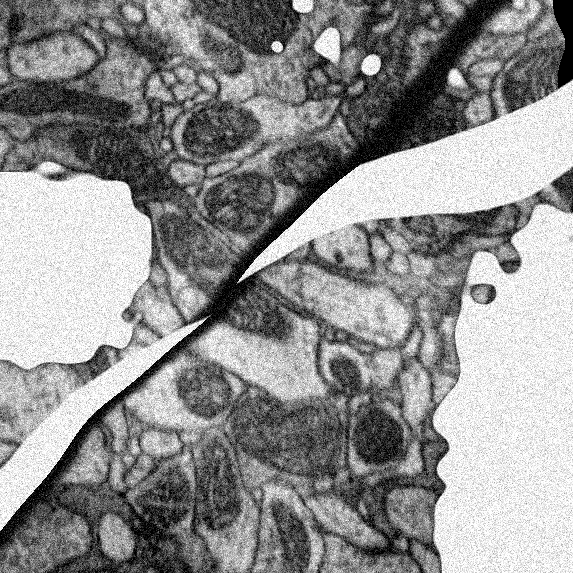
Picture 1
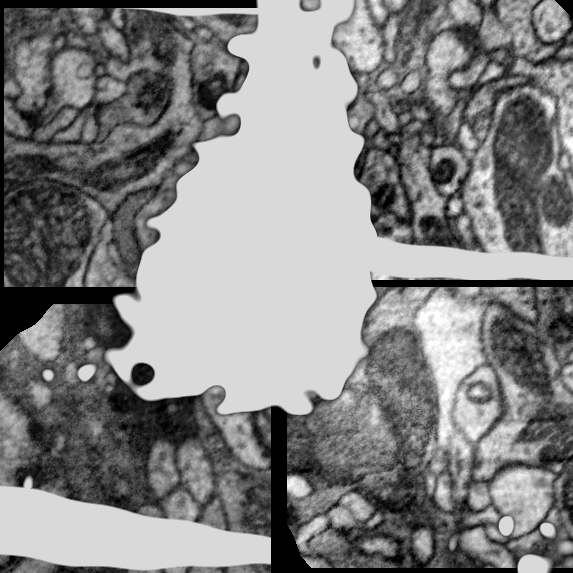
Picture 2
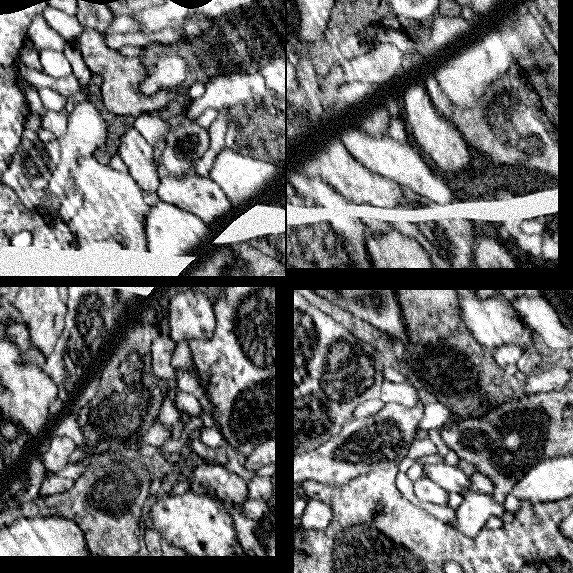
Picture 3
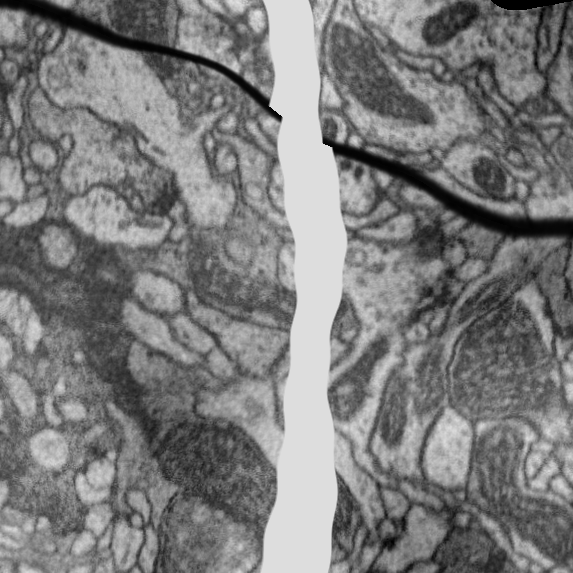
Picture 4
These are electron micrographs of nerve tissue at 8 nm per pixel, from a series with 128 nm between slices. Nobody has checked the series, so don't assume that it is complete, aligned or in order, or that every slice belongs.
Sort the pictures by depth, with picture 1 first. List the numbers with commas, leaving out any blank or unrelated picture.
1, 3, 2, 4

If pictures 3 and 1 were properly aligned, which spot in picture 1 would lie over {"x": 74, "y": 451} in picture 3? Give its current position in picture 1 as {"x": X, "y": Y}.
{"x": 459, "y": 102}

